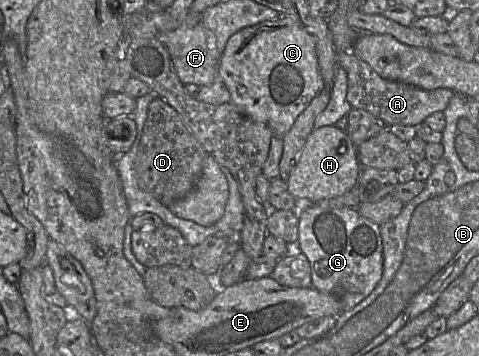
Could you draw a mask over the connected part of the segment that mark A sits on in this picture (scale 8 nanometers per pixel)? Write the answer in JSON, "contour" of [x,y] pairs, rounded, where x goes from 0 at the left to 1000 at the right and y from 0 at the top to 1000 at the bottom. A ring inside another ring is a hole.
{"contour":[[[733,143],[704,146],[701,166],[706,177],[704,188],[714,188],[724,205],[727,230],[722,278],[735,303],[772,315],[800,337],[808,348],[808,357],[816,351],[866,354],[883,346],[896,323],[910,315],[925,315],[935,298],[939,278],[950,267],[939,250],[916,247],[891,256],[833,228],[802,222],[783,202],[770,180],[747,163]]]}

